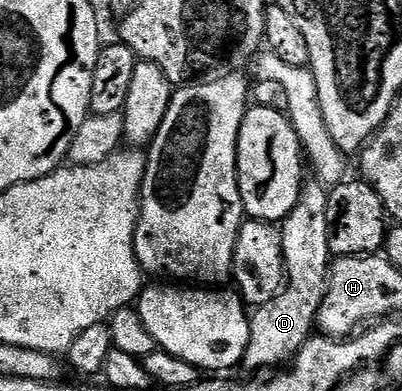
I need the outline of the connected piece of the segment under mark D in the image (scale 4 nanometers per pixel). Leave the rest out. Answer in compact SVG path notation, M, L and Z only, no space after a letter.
M312 183L302 187L299 202L291 214L280 221L287 279L284 288L275 298L271 298L271 302L252 313L249 321L251 338L243 361L244 367L280 369L288 365L309 337L314 335L319 306L329 285L331 253L327 230L329 192L326 185Z

